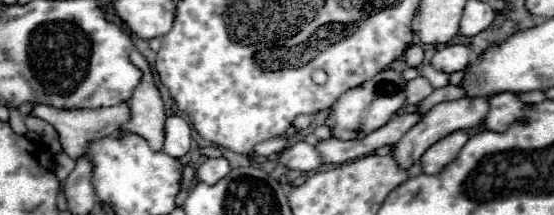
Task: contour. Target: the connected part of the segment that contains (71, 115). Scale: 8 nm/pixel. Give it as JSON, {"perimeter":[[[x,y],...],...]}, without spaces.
{"perimeter":[[[37,104],[31,114],[49,122],[57,130],[61,150],[67,152],[73,160],[77,160],[79,156],[85,156],[91,142],[101,140],[105,136],[113,136],[115,130],[129,118],[127,104],[117,104],[111,108],[97,108],[97,110],[89,110],[89,108],[79,108],[79,110],[73,108],[71,110],[71,108],[55,108],[55,106],[47,106],[47,104]]]}

